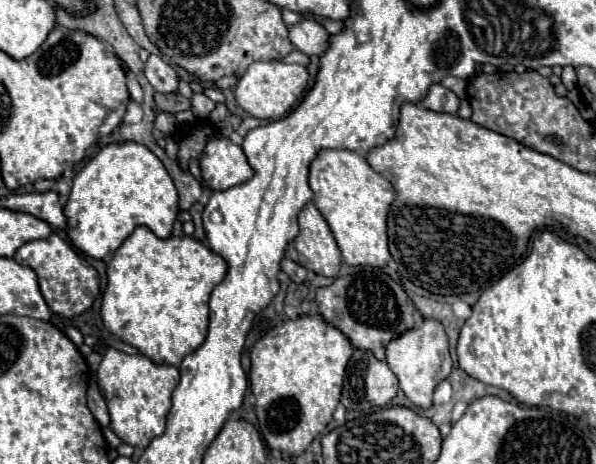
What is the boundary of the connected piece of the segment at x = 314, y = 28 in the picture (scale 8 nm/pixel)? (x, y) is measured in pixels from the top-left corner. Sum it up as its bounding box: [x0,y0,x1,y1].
[289,19,329,55]

